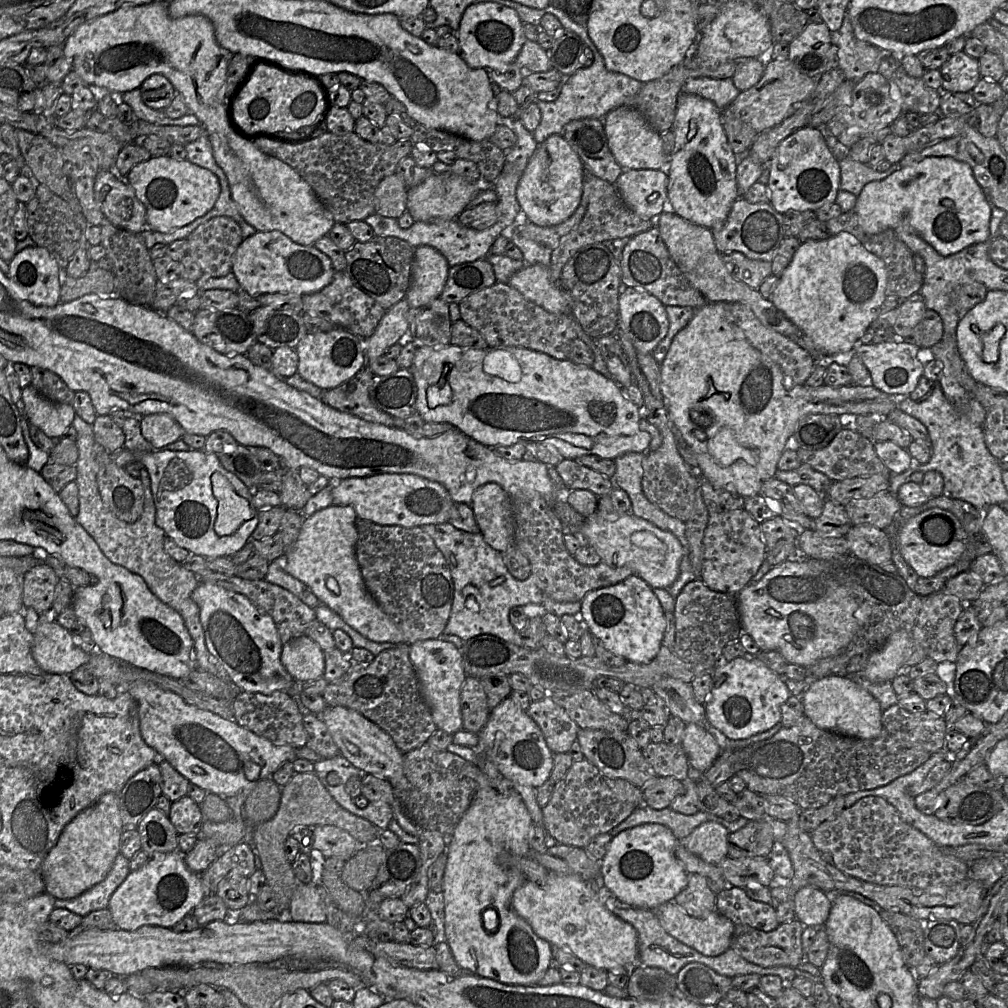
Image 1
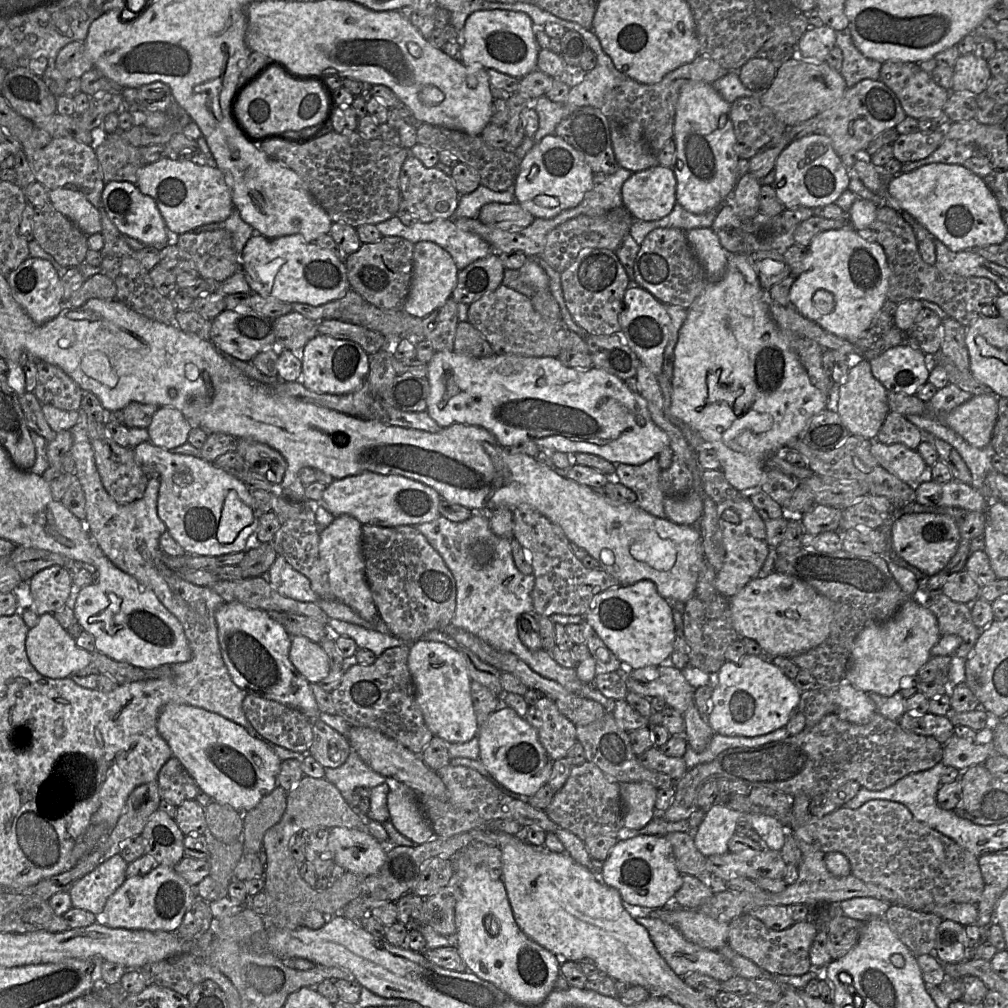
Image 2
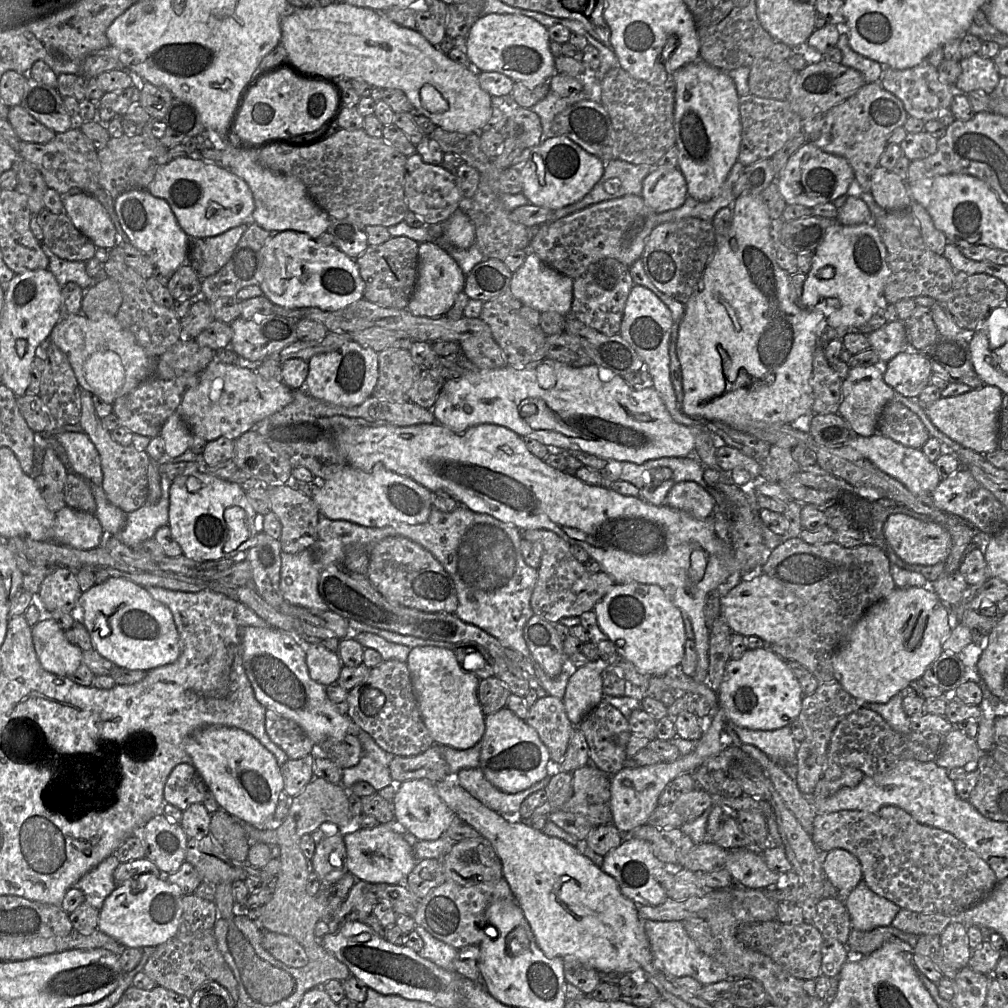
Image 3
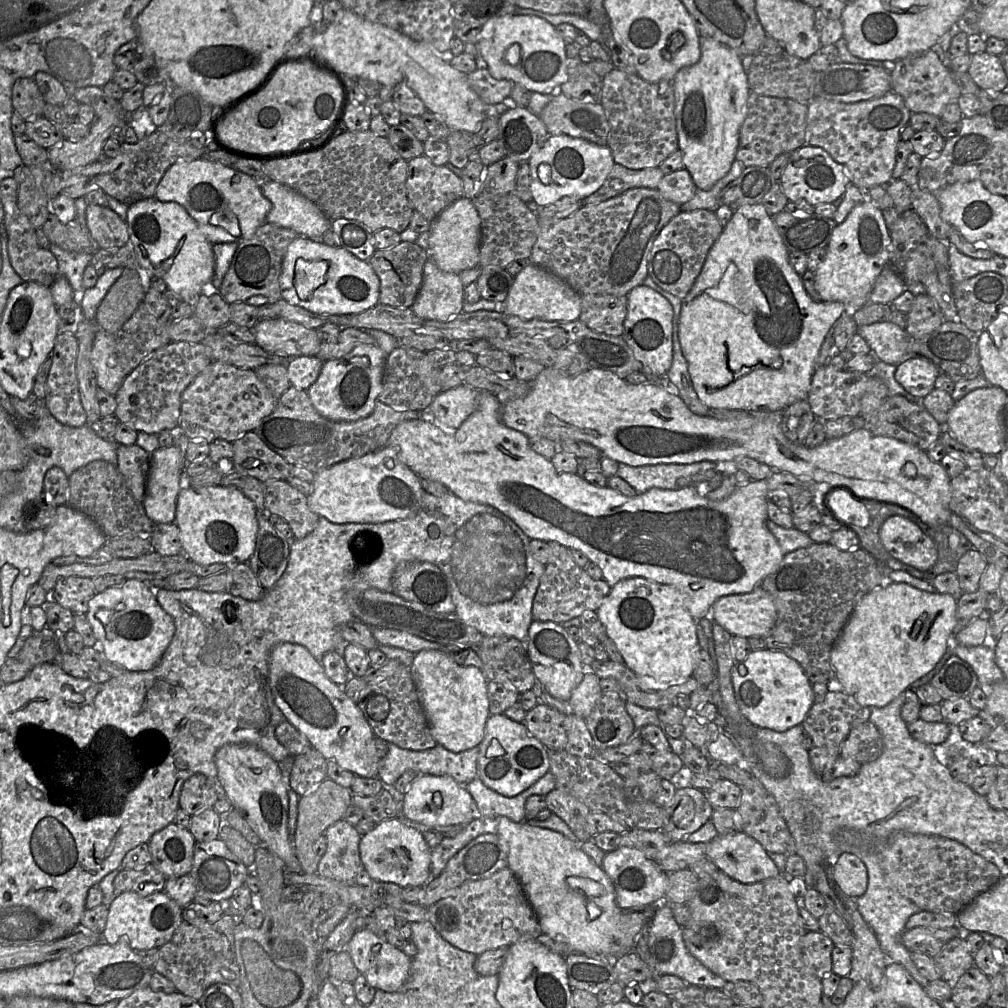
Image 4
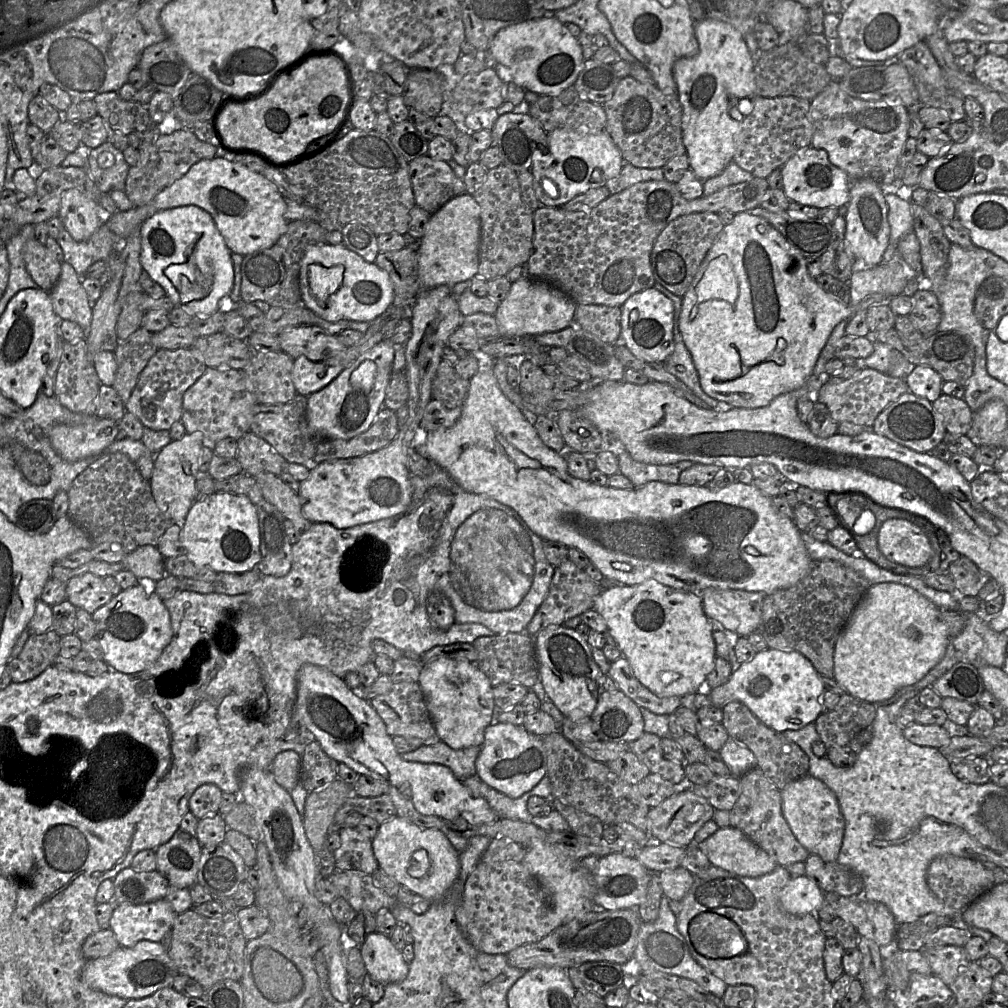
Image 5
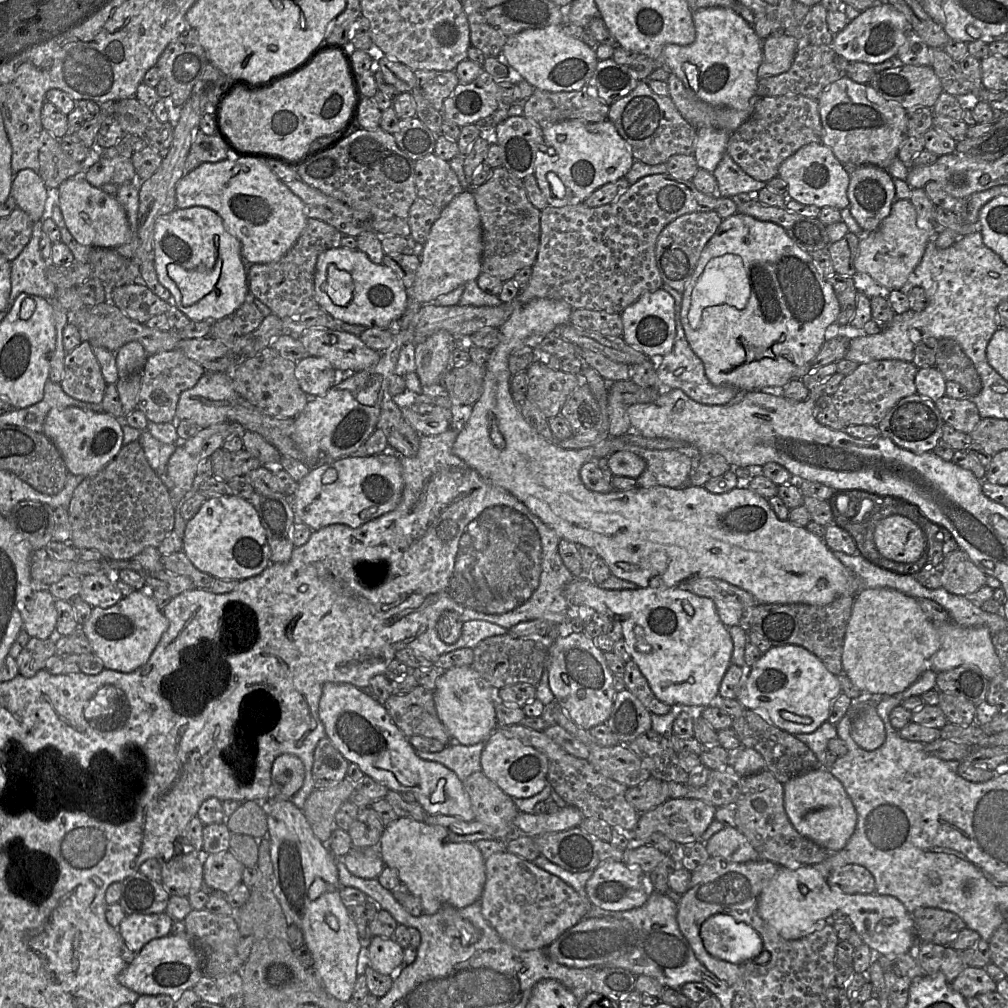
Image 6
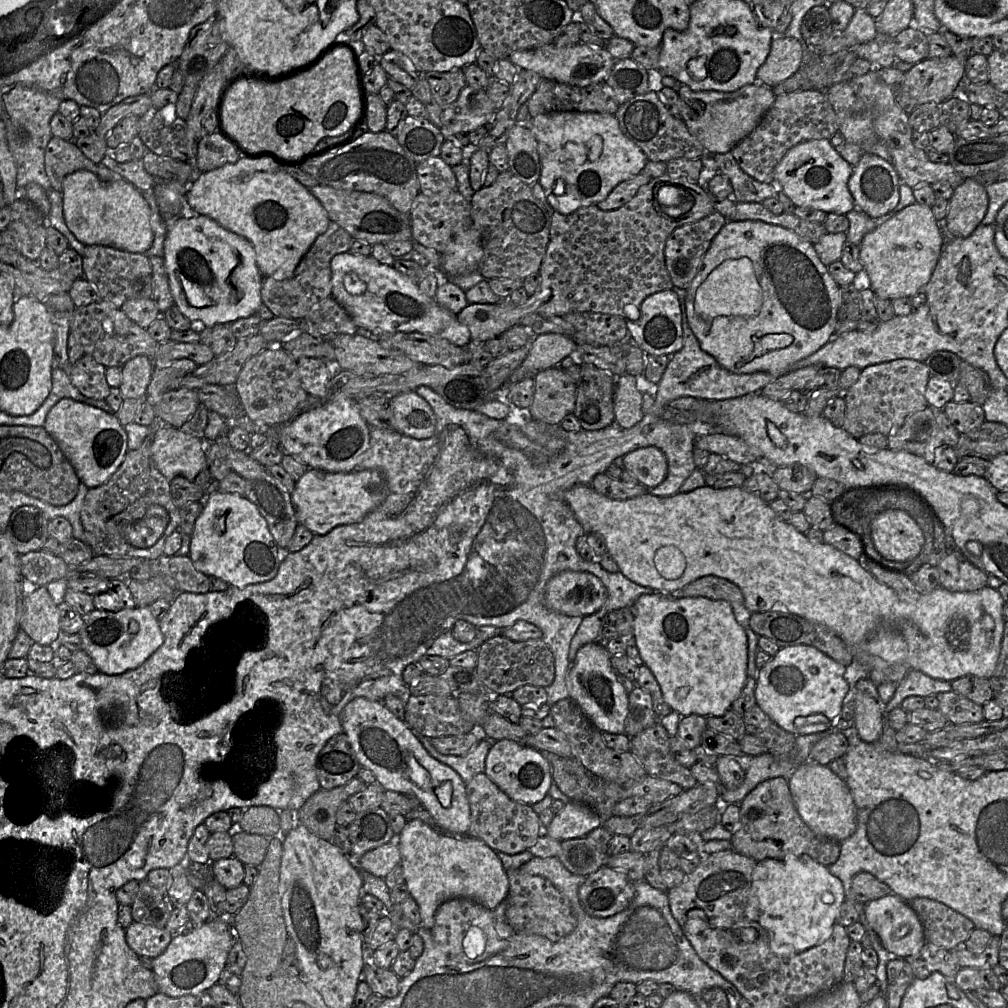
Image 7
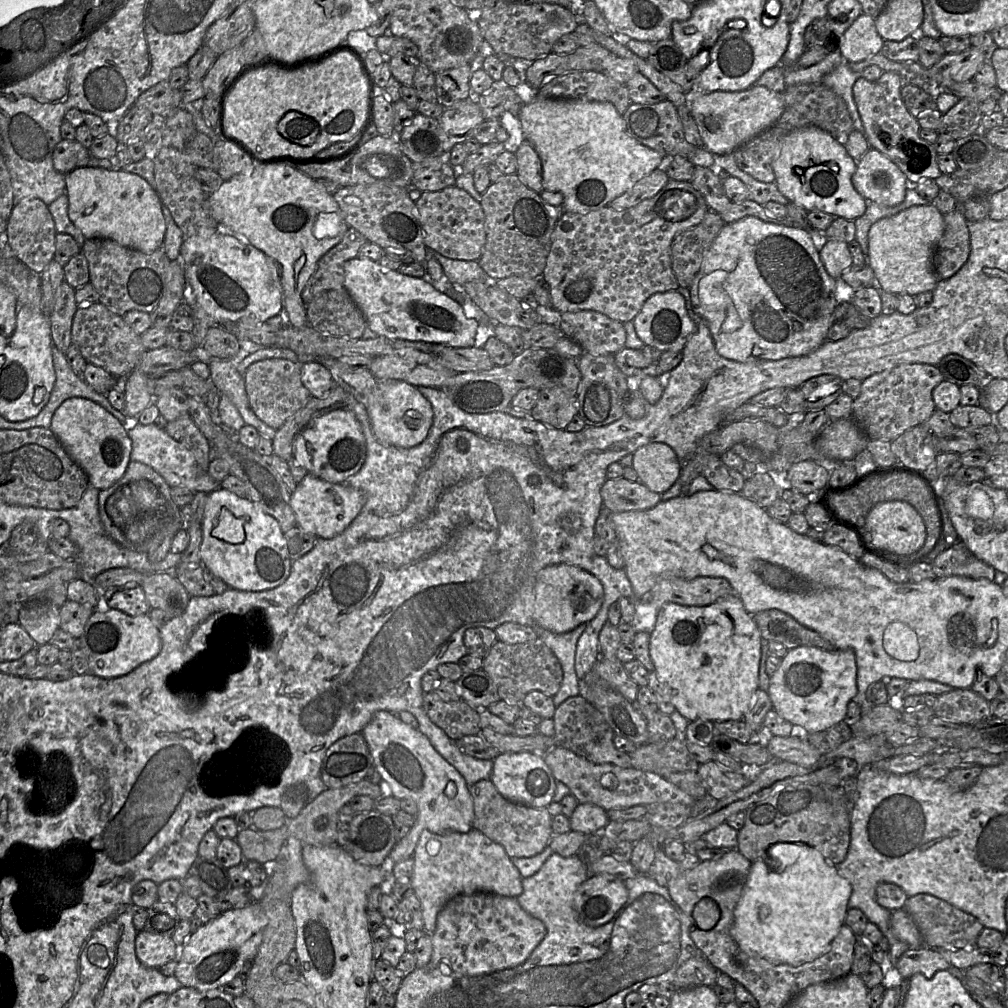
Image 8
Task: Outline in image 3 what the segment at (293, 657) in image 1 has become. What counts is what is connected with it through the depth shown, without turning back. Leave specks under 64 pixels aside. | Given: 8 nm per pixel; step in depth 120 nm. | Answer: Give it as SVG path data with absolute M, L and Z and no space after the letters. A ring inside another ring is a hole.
M322 645L305 646L306 664L312 680L327 686L336 683L343 663L337 652L332 652Z

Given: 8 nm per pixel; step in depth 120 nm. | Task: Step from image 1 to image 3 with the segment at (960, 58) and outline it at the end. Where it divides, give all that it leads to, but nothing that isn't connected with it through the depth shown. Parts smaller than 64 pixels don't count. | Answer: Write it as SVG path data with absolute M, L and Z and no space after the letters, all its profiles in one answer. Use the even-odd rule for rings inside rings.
M974 54L959 61L961 73L955 83L955 89L967 94L971 91L983 91L993 94L1000 74L993 59Z

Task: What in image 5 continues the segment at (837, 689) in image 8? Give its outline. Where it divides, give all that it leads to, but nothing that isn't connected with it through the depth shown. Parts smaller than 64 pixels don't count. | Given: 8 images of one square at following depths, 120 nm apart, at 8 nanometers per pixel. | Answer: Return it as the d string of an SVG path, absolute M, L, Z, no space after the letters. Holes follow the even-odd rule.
M767 648L764 651L757 652L752 660L740 664L738 669L732 673L728 682L713 688L708 696L713 705L721 709L732 701L743 703L766 726L781 733L786 730L799 730L809 723L814 723L823 712L822 694L824 690L825 687L818 672L801 653Z

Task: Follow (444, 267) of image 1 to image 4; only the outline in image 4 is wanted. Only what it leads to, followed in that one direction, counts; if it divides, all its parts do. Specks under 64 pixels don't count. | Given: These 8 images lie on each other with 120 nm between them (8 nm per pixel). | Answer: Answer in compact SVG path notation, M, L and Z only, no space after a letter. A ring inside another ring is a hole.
M428 258L421 287L410 308L424 320L447 321L463 312L464 288L458 274L442 271Z

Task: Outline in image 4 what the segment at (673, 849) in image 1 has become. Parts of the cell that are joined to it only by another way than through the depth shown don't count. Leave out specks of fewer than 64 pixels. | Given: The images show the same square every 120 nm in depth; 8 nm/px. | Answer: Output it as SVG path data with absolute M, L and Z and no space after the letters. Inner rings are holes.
M622 847L606 852L601 867L614 884L616 903L620 909L659 905L665 900L668 874L639 850Z

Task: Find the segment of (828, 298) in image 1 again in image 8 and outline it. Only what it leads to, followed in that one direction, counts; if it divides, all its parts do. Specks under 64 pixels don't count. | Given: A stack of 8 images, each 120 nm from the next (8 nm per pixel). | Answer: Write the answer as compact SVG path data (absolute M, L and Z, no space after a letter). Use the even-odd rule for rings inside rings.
M870 148L859 160L852 184L865 199L893 207L906 196L908 180L899 167L880 151Z

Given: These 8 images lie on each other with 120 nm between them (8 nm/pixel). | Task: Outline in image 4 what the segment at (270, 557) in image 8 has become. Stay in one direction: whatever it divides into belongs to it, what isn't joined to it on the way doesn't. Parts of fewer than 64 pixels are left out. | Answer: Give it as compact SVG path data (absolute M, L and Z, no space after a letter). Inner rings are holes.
M184 482L184 486L180 489L177 497L174 522L179 529L182 553L189 560L199 565L222 563L233 566L238 563L247 563L256 546L258 514L259 512L254 503L236 487L225 487L222 485L192 487Z

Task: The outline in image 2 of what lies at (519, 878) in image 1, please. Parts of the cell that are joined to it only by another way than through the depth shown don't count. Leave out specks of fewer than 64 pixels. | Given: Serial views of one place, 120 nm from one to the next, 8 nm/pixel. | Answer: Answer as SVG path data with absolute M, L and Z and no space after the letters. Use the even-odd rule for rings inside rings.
M486 869L460 881L461 896L455 905L456 932L453 944L467 967L478 978L492 983L519 1004L538 1006L555 990L559 976L559 960L556 955L528 938L518 927L501 877L493 877Z

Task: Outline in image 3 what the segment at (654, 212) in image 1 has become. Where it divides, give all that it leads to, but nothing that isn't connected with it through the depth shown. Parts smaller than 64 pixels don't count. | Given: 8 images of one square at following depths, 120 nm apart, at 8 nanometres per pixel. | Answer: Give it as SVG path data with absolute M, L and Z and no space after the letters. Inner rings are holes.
M655 167L643 180L641 197L656 214L677 209L688 197L685 177L677 167Z

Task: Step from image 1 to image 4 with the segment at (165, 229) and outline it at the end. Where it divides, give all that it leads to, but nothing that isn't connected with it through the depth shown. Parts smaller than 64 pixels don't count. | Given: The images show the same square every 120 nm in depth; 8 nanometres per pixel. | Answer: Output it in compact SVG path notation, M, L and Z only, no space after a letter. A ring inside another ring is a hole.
M204 158L170 166L156 188L155 198L183 206L212 244L239 242L252 237L266 222L272 207L262 193L260 181L233 166Z

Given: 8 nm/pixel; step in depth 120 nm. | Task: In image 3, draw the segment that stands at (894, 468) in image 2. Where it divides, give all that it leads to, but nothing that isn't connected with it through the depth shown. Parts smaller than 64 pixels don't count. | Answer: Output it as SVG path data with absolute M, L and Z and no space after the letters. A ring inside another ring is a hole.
M879 433L869 437L853 435L844 444L850 445L881 471L901 482L913 494L930 495L941 481L935 464L929 461L921 449L906 447Z

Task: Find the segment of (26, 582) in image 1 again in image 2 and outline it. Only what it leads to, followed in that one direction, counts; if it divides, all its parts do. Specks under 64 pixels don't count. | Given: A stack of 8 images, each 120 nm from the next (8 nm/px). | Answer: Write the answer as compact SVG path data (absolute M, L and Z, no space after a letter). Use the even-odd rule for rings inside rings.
M54 565L36 573L28 583L37 615L53 614L66 606L73 585L73 573Z

